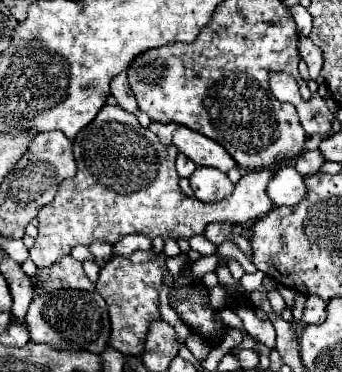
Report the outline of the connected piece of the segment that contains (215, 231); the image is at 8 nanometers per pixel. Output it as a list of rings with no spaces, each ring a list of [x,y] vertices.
[[[222,222],[222,224],[208,224],[202,236],[208,238],[212,244],[220,246],[224,240],[230,238],[230,228],[232,228],[232,224],[228,224],[228,222]]]

